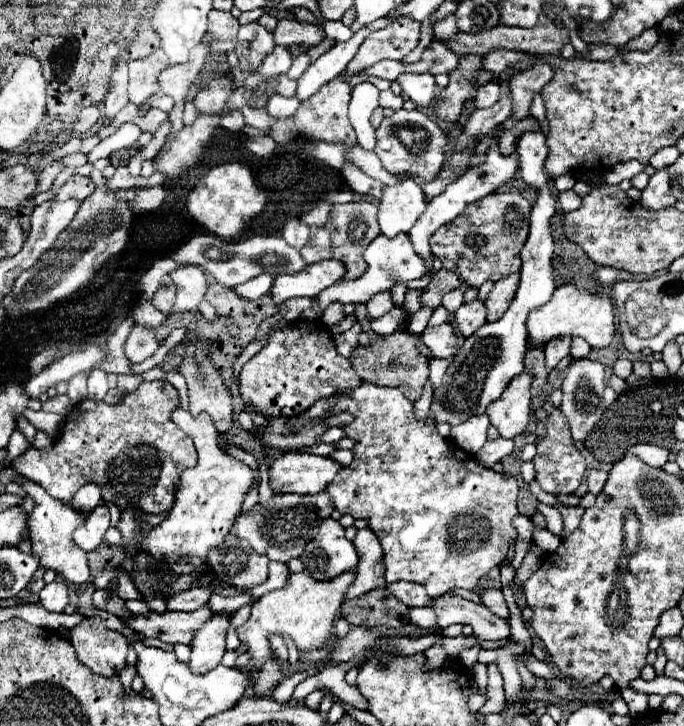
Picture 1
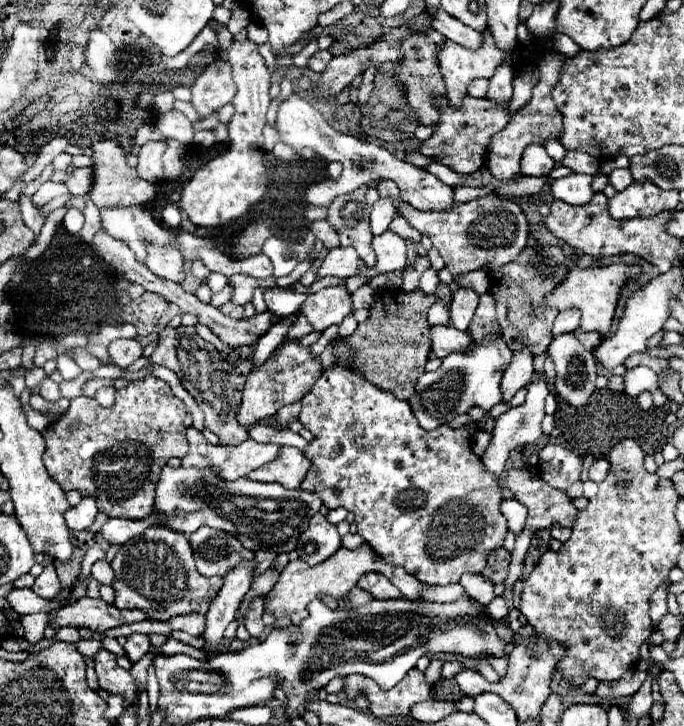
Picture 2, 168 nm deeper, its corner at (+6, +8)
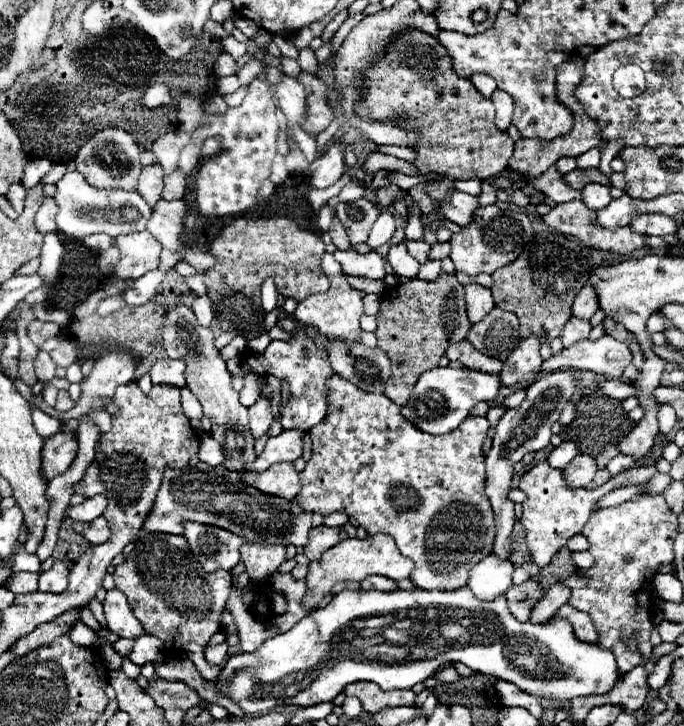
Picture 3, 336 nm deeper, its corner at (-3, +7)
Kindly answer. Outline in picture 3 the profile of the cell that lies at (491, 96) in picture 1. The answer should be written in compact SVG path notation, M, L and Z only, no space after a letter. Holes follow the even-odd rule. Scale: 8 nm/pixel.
M478 73L478 75L472 75L470 81L474 83L474 87L476 87L476 89L486 97L486 99L490 99L492 93L496 91L496 81L494 81L492 77L488 77L488 75Z

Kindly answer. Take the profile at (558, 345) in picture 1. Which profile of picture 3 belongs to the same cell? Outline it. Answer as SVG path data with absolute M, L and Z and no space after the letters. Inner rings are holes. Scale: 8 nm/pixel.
M588 283L580 293L578 297L574 299L574 305L572 305L572 317L580 317L580 319L590 319L594 315L594 311L598 309L598 299L596 299L596 293L594 293L594 287Z

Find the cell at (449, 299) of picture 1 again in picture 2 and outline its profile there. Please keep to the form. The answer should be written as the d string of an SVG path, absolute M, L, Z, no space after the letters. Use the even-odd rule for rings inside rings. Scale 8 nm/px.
M437 300L437 302L431 306L429 322L431 322L431 324L449 324L449 306L443 304L443 300Z

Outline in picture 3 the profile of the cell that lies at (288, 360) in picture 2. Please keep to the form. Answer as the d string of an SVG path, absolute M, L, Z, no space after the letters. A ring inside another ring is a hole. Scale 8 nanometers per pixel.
M260 395L252 407L248 407L250 415L250 431L254 437L266 435L270 429L270 423L274 419L272 415L272 405L270 405L270 395Z

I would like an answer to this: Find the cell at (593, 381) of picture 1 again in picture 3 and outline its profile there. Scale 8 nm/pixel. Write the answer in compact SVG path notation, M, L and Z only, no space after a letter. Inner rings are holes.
M570 319L562 331L562 345L568 347L568 345L574 345L582 339L588 339L588 333L590 333L592 325L590 321L582 321L582 319Z

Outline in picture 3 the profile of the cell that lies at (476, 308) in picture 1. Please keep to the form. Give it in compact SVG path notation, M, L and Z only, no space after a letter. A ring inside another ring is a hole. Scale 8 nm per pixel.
M466 285L466 311L470 323L478 323L494 307L490 289L482 285Z

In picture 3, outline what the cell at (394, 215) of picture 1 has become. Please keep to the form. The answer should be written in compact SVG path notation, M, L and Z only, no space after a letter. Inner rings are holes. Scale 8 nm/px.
M384 209L380 213L380 217L376 219L376 223L372 225L372 231L370 231L370 237L368 237L368 245L370 247L384 245L386 241L390 241L394 231L396 231L396 219L394 219L394 215L388 209Z

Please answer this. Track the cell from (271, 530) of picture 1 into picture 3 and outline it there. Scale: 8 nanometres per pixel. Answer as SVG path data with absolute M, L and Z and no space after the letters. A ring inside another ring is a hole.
M198 463L196 467L166 469L144 529L184 535L184 521L222 527L246 541L268 541L268 545L294 545L300 549L308 543L312 513L304 513L296 501L284 501L284 497L270 497L252 489L252 485L242 481L240 473L230 473L222 465L208 467Z

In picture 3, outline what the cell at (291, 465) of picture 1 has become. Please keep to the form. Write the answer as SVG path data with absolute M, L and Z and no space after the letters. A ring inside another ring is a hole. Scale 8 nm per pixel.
M278 463L262 473L244 471L242 479L264 493L286 499L294 499L300 491L300 473L294 469L294 463Z

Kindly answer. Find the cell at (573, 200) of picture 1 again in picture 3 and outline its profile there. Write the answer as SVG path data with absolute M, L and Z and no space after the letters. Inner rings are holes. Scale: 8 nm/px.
M588 183L580 189L582 193L582 203L588 207L588 209L604 209L612 197L610 197L610 187L608 185L600 185L600 183Z

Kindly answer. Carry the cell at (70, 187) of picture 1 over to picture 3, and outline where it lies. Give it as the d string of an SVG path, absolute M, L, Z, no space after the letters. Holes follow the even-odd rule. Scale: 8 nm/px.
M46 197L36 213L36 227L40 229L40 233L48 233L48 231L56 231L56 211L59 211L56 201L52 197Z

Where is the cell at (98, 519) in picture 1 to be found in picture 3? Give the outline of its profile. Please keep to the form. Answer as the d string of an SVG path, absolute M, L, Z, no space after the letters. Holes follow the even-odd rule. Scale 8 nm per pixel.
M100 495L92 497L92 499L86 499L82 505L76 505L76 507L70 507L68 509L68 517L72 517L74 521L82 521L82 523L90 523L94 521L96 517L100 517L106 509L108 501Z

